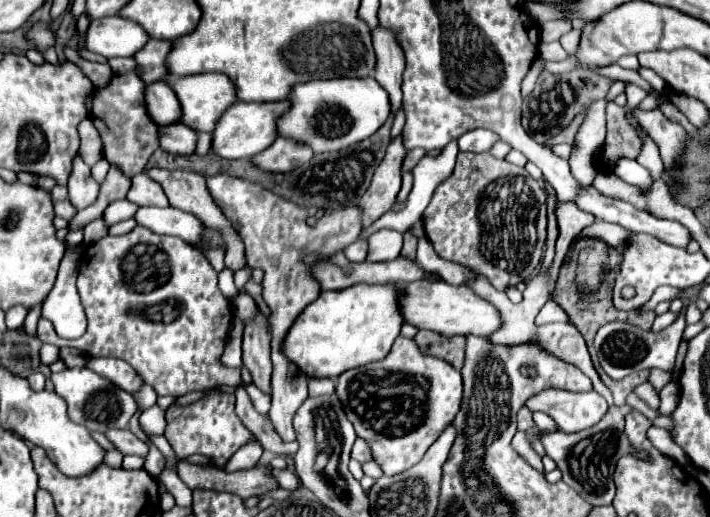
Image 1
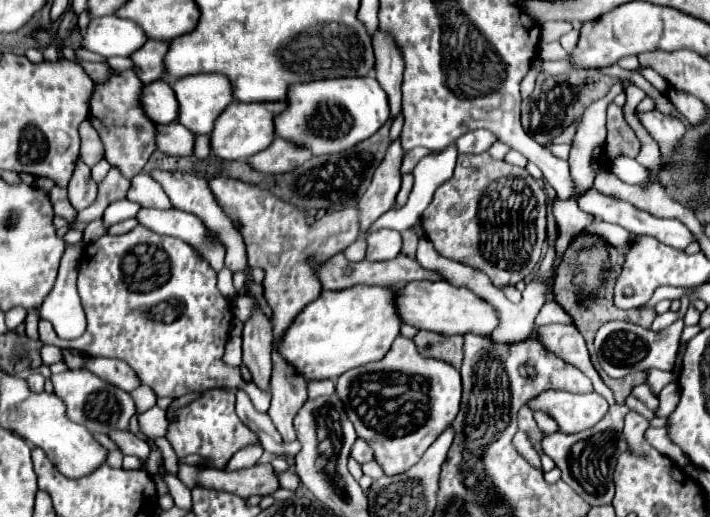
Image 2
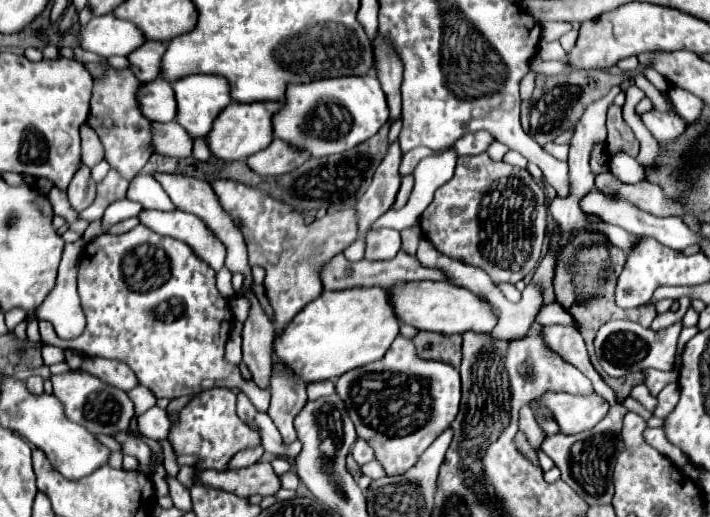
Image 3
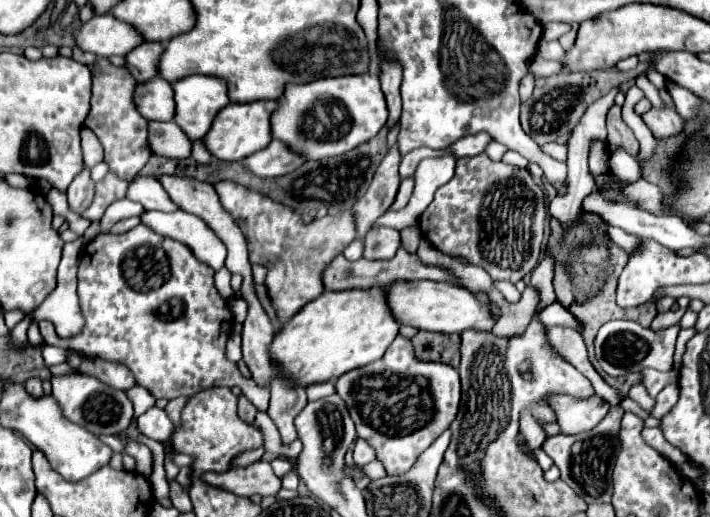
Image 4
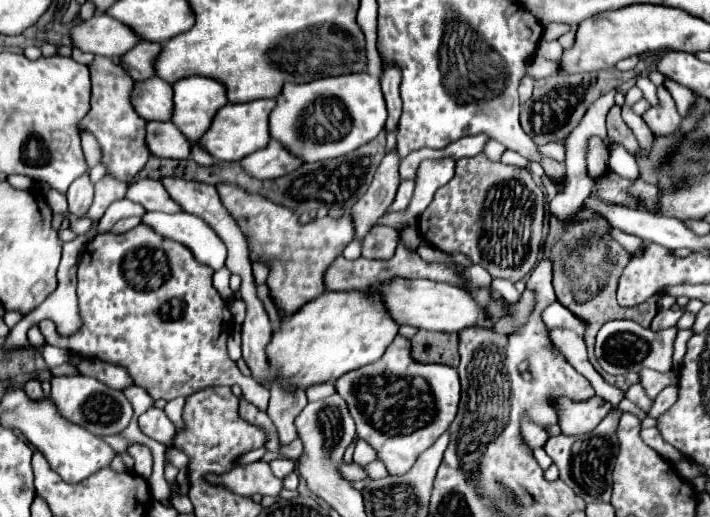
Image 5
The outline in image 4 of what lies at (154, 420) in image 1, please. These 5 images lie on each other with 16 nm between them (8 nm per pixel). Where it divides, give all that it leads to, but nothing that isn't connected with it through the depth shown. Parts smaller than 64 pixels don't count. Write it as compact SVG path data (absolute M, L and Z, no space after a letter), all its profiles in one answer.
M152 406L150 410L146 410L140 418L138 418L138 428L142 434L146 434L148 438L154 438L162 444L170 444L172 442L172 434L174 434L174 424L170 422L170 418L166 416L164 410Z

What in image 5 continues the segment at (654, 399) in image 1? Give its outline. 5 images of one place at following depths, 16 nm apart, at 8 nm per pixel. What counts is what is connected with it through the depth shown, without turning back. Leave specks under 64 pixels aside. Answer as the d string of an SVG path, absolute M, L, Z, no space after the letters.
M632 384L628 390L626 390L626 398L632 400L636 406L640 406L642 410L648 410L652 400L642 392L642 386L640 384Z

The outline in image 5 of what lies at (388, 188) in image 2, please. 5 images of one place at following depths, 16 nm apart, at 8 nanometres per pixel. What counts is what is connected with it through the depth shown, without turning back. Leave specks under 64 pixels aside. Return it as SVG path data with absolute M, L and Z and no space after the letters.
M396 152L386 154L374 174L370 188L352 206L350 216L354 222L354 230L356 230L356 240L362 240L366 232L376 224L376 220L380 220L386 214L388 206L392 204L394 194L400 184L398 164L400 164L400 158L396 156Z

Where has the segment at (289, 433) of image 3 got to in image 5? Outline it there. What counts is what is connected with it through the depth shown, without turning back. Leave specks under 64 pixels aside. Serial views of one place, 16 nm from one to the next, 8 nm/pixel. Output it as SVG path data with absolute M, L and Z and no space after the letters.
M282 388L270 390L270 406L266 414L274 422L280 438L280 446L290 444L298 438L294 420L306 406L306 394L304 392L284 392Z

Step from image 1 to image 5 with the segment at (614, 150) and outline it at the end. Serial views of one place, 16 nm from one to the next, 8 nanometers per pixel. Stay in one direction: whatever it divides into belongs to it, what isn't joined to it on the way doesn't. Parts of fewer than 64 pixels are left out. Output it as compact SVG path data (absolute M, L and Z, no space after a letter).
M614 106L610 112L608 112L608 138L614 140L614 142L620 142L630 154L636 152L638 148L638 140L634 138L632 130L626 126L626 122L622 120L620 116L620 106Z

